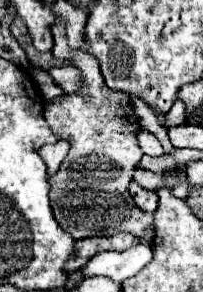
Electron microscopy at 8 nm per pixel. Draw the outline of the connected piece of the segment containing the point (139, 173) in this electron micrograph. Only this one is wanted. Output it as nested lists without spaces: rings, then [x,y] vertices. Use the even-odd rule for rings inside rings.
[[[136,169],[134,173],[134,181],[140,183],[144,189],[150,189],[150,191],[158,191],[158,187],[170,183],[172,187],[178,183],[178,177],[176,177],[176,171],[172,171],[172,175],[164,177],[162,173],[150,173],[150,171],[142,171],[142,169]]]

